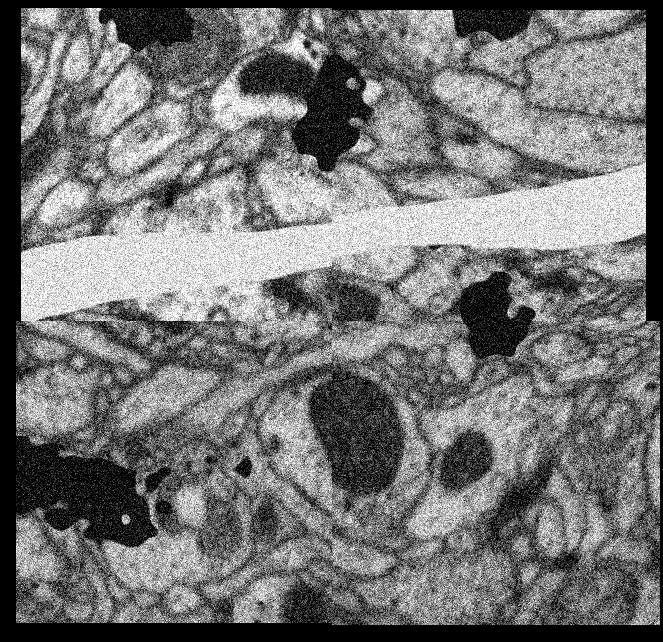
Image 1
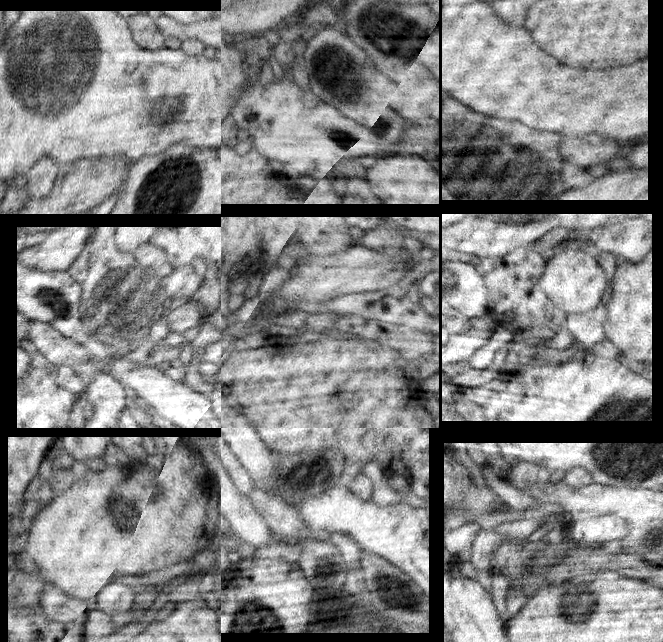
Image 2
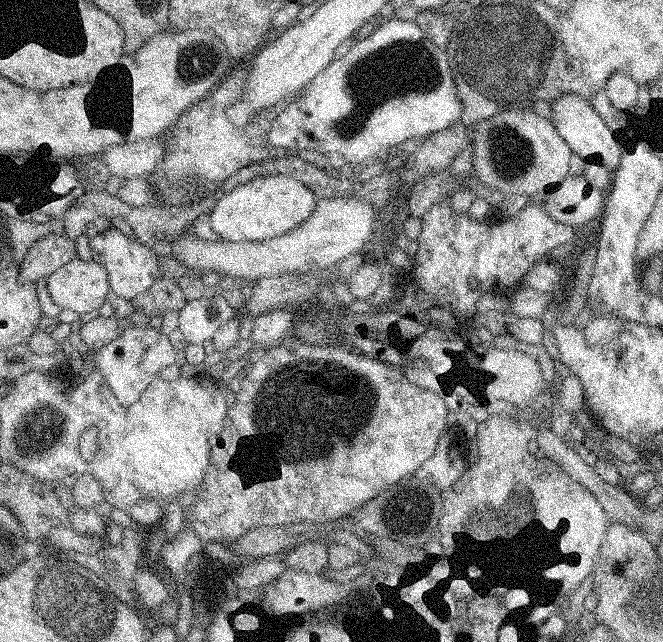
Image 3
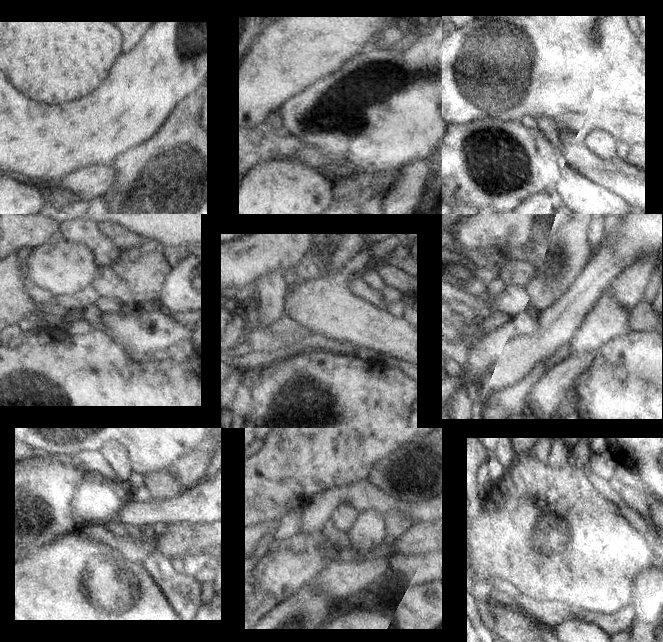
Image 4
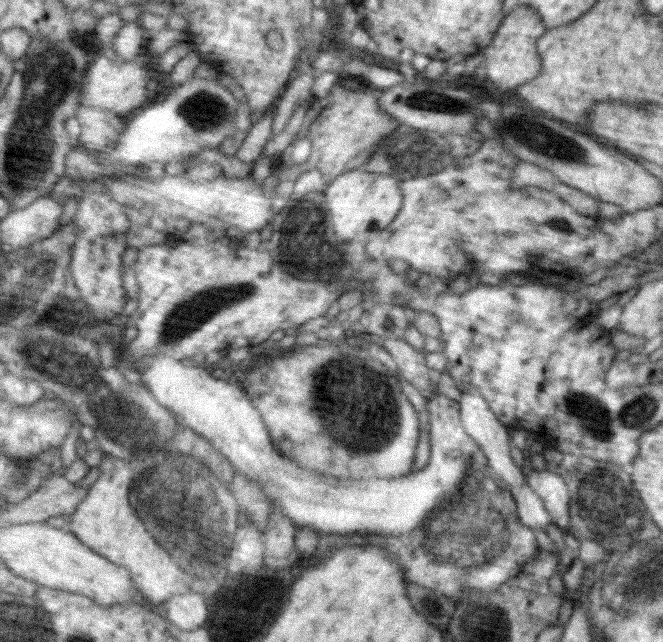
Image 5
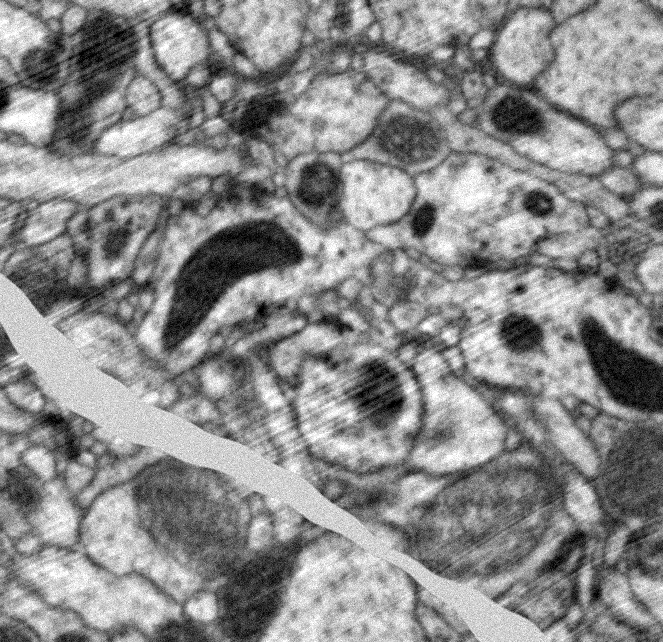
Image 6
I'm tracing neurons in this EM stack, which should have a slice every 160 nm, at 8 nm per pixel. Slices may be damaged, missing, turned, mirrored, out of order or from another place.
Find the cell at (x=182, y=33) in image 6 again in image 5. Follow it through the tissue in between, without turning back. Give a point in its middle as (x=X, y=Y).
(x=112, y=87)

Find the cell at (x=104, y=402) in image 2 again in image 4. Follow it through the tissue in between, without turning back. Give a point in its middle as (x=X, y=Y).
(x=607, y=320)

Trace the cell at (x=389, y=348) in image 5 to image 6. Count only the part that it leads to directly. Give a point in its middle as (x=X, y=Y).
(x=462, y=433)

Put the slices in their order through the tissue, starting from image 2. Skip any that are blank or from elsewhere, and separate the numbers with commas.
2, 4, 3, 1, 5, 6

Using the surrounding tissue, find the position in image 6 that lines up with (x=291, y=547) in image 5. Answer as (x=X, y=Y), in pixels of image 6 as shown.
(x=297, y=545)

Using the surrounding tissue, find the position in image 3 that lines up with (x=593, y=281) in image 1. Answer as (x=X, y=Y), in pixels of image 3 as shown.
(x=88, y=214)

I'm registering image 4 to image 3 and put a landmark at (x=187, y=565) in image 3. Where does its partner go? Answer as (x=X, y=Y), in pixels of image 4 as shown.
(x=207, y=540)

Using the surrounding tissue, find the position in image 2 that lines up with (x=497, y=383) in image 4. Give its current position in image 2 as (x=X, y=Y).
(x=161, y=404)

